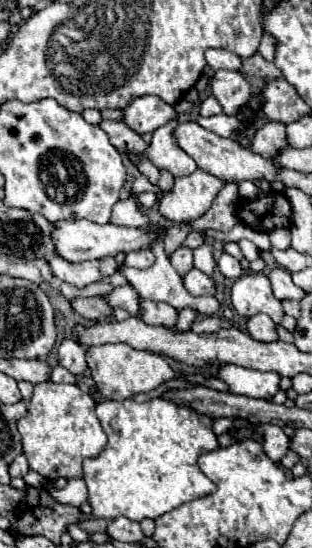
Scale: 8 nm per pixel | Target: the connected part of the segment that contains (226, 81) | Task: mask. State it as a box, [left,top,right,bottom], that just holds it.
[210,71,252,115]

